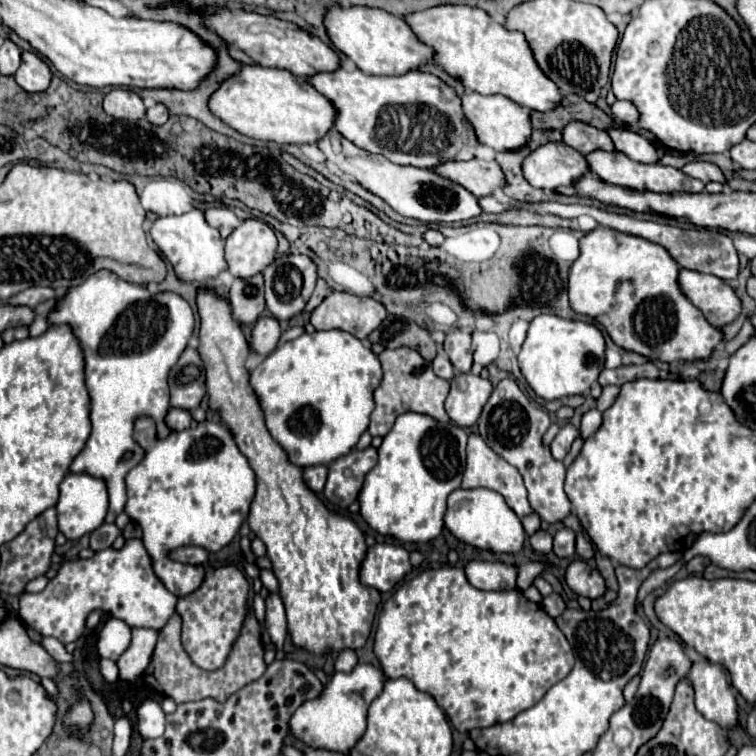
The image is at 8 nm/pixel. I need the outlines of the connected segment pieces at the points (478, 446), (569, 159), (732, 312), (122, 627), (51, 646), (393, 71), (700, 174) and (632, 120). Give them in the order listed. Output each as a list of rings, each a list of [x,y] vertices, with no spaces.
[[[470,434],[466,452],[468,452],[468,458],[466,458],[466,470],[464,470],[462,488],[490,488],[490,490],[502,494],[504,500],[506,500],[506,504],[518,514],[518,518],[528,516],[532,512],[532,508],[528,504],[526,488],[524,488],[524,482],[522,482],[522,476],[520,476],[518,468],[510,466],[492,448],[488,448],[488,444],[480,438],[480,434]]]
[[[548,142],[534,150],[522,164],[524,178],[542,190],[574,186],[590,172],[586,158],[564,142]]]
[[[680,270],[680,286],[714,328],[734,322],[742,310],[740,298],[734,294],[734,290],[722,278],[714,278],[712,274]]]
[[[110,618],[98,634],[98,654],[118,660],[118,656],[130,646],[130,626],[118,618]]]
[[[42,638],[40,644],[42,644],[42,648],[44,648],[56,662],[70,662],[72,656],[64,650],[64,644],[58,642],[56,638]]]
[[[352,6],[352,8],[330,8],[326,14],[326,28],[332,44],[350,56],[356,66],[374,76],[400,76],[412,70],[418,70],[426,60],[432,60],[434,50],[420,42],[404,18],[398,18],[390,12]]]
[[[700,160],[688,162],[688,164],[682,168],[682,172],[688,174],[690,178],[702,180],[704,184],[706,184],[706,182],[722,182],[722,184],[726,184],[726,178],[724,178],[722,170],[720,170],[716,164],[712,164],[712,162],[700,162]]]
[[[618,100],[612,104],[612,114],[616,120],[624,122],[624,124],[638,124],[638,118],[640,118],[640,112],[638,108],[628,102],[628,100]]]

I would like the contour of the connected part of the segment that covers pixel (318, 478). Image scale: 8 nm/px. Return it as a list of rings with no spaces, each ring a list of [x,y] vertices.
[[[308,466],[302,470],[302,478],[304,478],[306,486],[316,494],[322,492],[322,488],[326,484],[326,474],[328,474],[326,466]]]

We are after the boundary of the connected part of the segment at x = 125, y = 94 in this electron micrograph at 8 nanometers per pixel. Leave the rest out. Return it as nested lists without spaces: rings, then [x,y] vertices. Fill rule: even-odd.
[[[112,88],[104,96],[104,112],[120,120],[138,120],[144,118],[146,108],[136,92],[126,88]]]

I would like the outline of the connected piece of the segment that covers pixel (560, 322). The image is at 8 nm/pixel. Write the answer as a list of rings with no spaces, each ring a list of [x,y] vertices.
[[[554,314],[536,316],[518,354],[520,372],[528,386],[544,400],[584,394],[598,380],[604,368],[606,342],[598,326],[582,320],[566,320]]]

